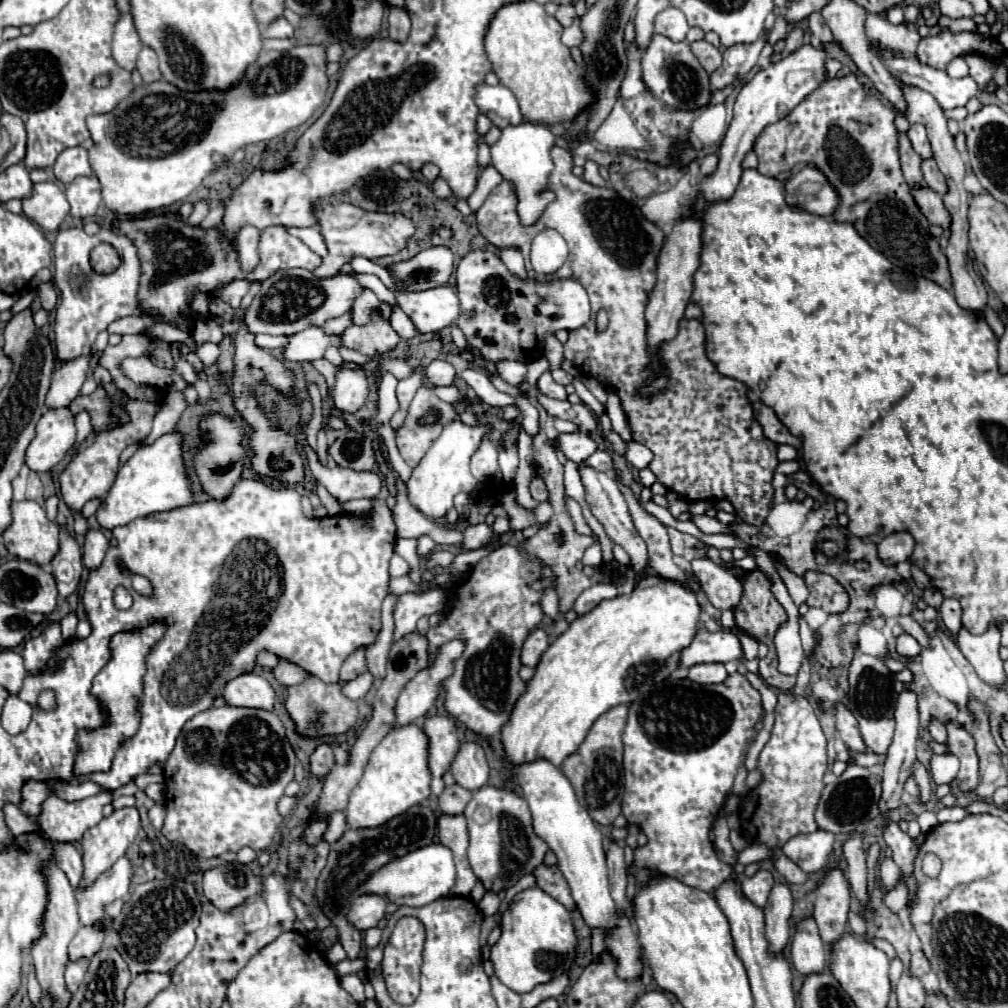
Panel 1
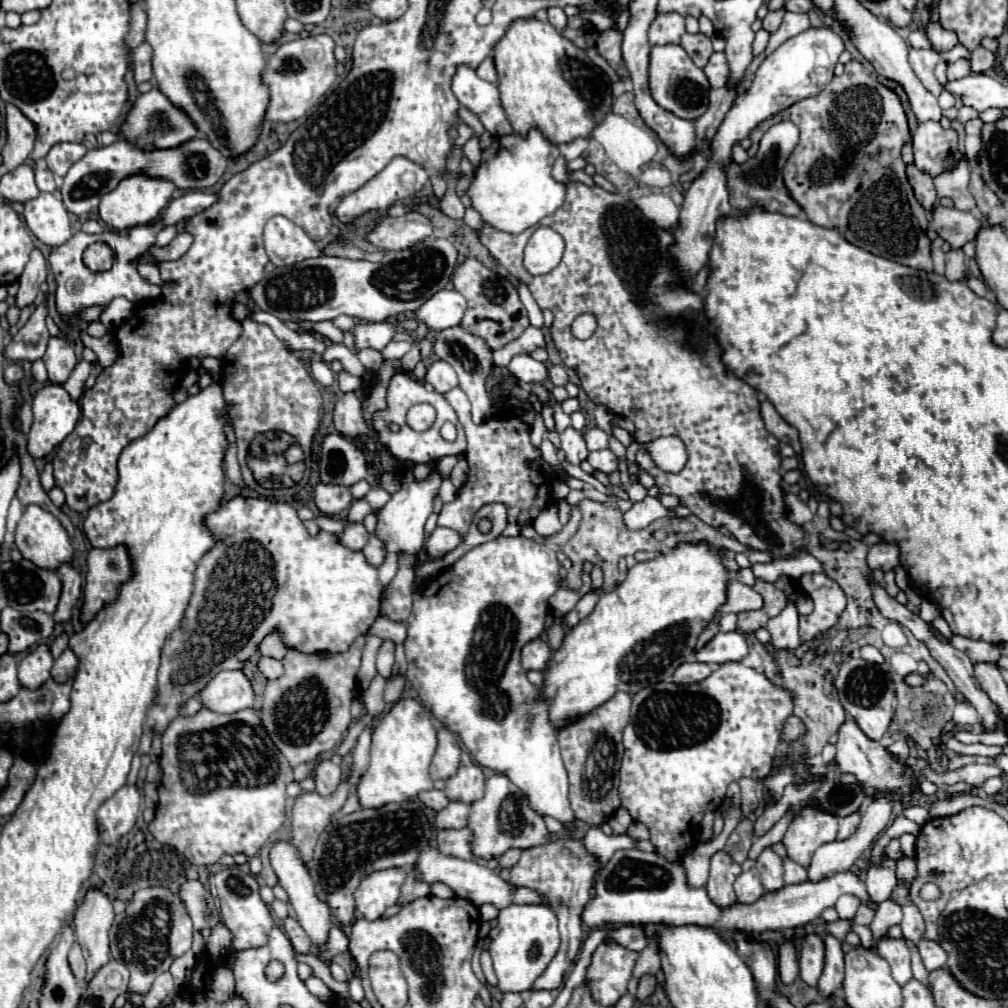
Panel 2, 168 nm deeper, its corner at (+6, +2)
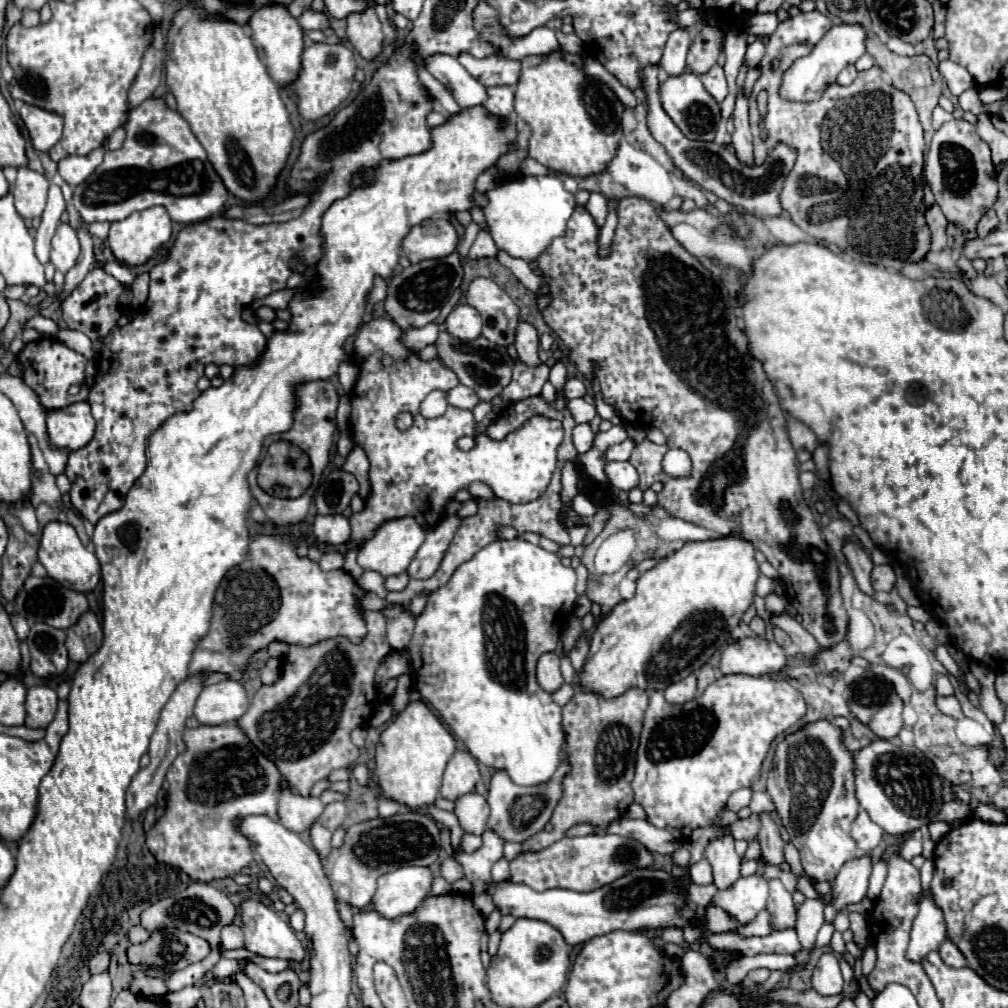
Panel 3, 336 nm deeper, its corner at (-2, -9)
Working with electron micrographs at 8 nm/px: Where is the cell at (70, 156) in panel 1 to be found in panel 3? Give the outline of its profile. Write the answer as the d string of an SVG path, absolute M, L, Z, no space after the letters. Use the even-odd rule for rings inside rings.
M96 148L86 156L66 156L58 162L58 172L74 188L82 184L98 168L98 164L102 164L102 158L104 148Z

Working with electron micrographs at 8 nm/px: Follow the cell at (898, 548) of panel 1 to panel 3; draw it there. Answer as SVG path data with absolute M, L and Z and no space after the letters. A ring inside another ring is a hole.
M888 564L874 566L874 570L872 570L872 586L874 586L874 590L890 592L894 588L894 582L896 582L896 576L894 576L892 566L888 566Z

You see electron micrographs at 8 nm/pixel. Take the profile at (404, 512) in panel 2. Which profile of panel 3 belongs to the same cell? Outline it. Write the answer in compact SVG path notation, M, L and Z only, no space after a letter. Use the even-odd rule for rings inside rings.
M402 518L402 520L390 520L386 522L372 540L366 540L364 546L358 552L358 564L364 570L374 570L382 574L384 578L406 572L410 560L416 556L418 548L422 546L422 540L426 540L426 530L416 524L414 518Z

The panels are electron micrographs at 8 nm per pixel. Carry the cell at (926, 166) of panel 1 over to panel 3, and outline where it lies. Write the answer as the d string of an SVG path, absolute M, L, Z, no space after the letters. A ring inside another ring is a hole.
M990 210L990 212L986 212L986 216L984 216L984 218L980 220L980 224L978 224L978 236L984 238L984 236L988 236L992 230L996 230L998 226L1000 226L1000 220L998 220L996 212Z

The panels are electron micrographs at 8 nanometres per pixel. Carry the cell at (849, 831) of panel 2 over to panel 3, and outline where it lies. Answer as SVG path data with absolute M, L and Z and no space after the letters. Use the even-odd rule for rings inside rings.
M862 810L858 814L858 818L854 820L852 836L854 836L854 840L856 840L856 844L862 852L872 852L880 844L882 836L884 836L884 830L878 824L874 824L870 820L870 816Z

